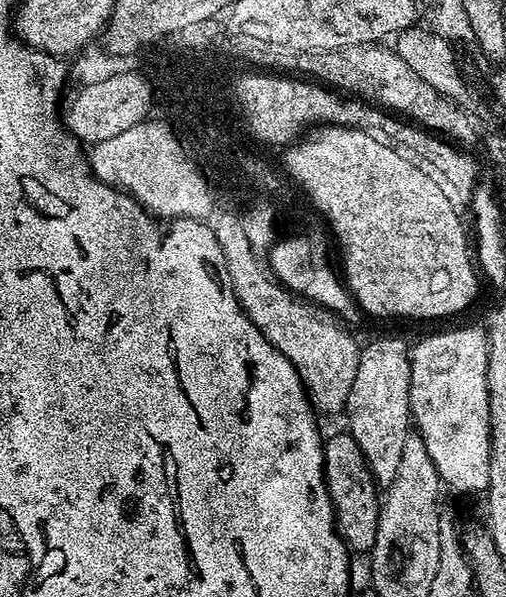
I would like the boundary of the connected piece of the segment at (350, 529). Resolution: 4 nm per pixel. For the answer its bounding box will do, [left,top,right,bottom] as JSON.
[324,430,382,553]

